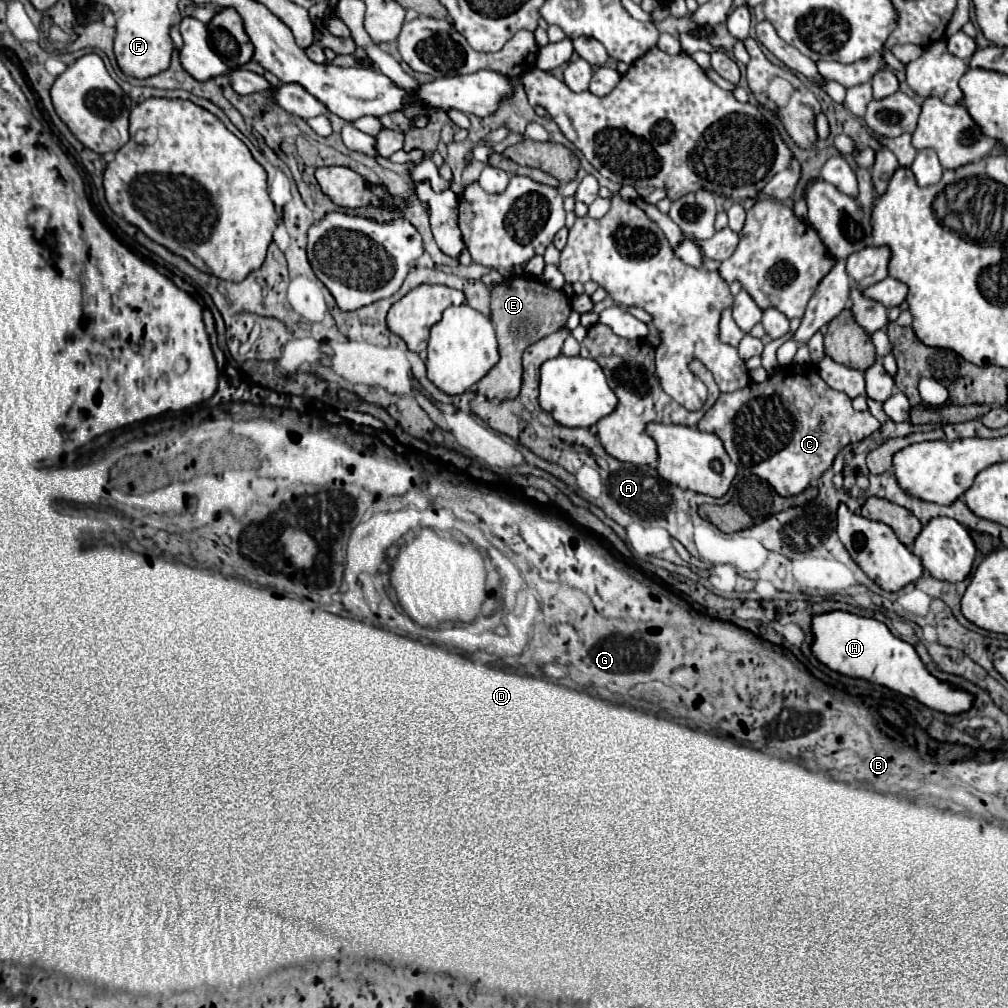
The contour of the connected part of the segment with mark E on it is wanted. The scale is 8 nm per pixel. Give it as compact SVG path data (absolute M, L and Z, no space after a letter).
M510 277L490 287L490 309L492 309L490 319L496 325L500 361L496 363L496 367L492 367L492 371L488 371L484 379L480 379L476 391L480 395L486 395L488 399L516 399L522 385L524 349L564 327L572 307L568 297L560 289L554 289L530 277Z

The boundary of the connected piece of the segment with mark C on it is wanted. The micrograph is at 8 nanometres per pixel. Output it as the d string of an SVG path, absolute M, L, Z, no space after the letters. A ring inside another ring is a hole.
M792 365L770 375L764 383L748 383L744 389L722 393L718 401L698 421L698 429L718 435L726 447L726 453L736 465L744 465L754 475L766 479L778 495L792 497L804 491L814 479L820 479L820 475L832 465L836 455L846 445L862 441L864 437L878 431L880 421L870 411L856 411L848 395L828 387L820 379L816 365ZM770 435L776 437L772 445L768 441Z

